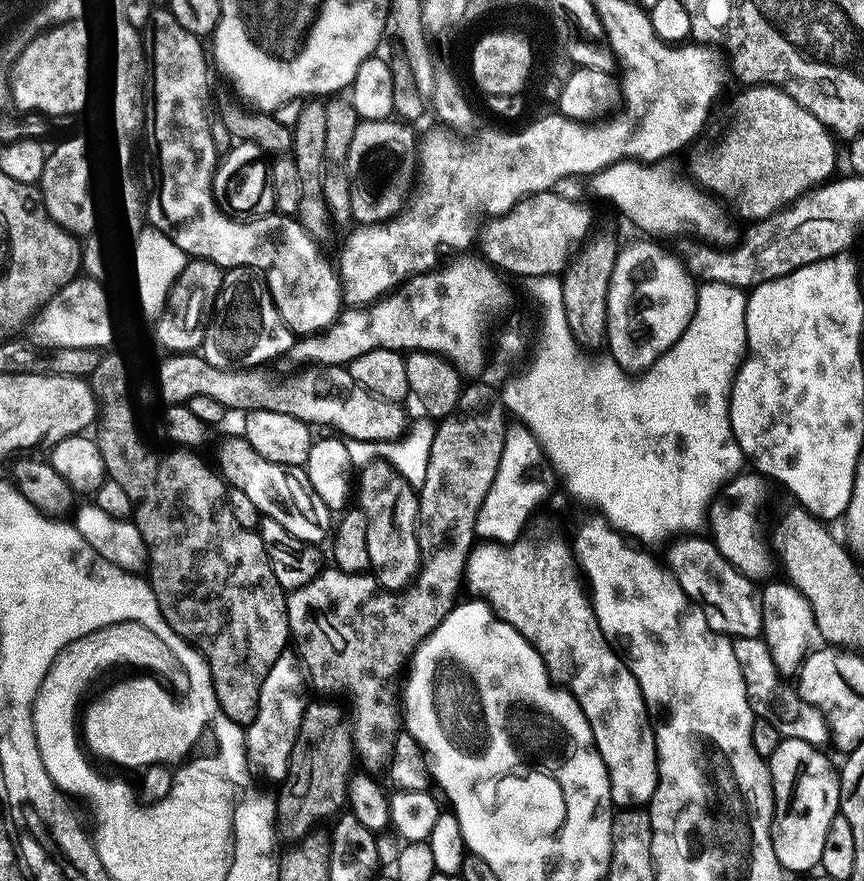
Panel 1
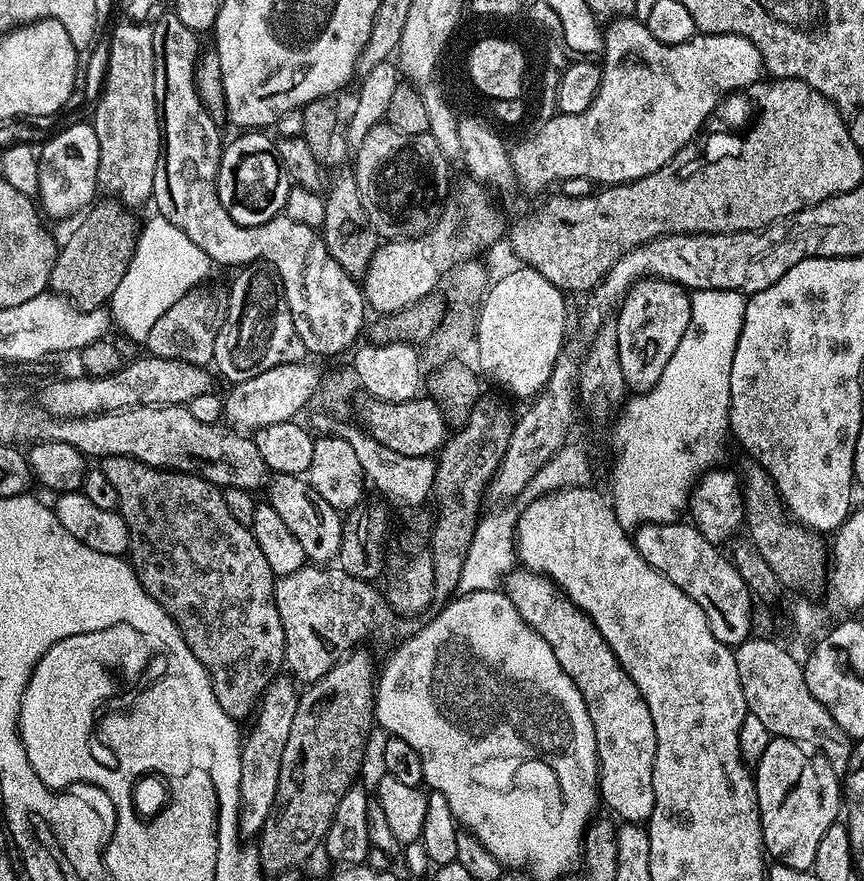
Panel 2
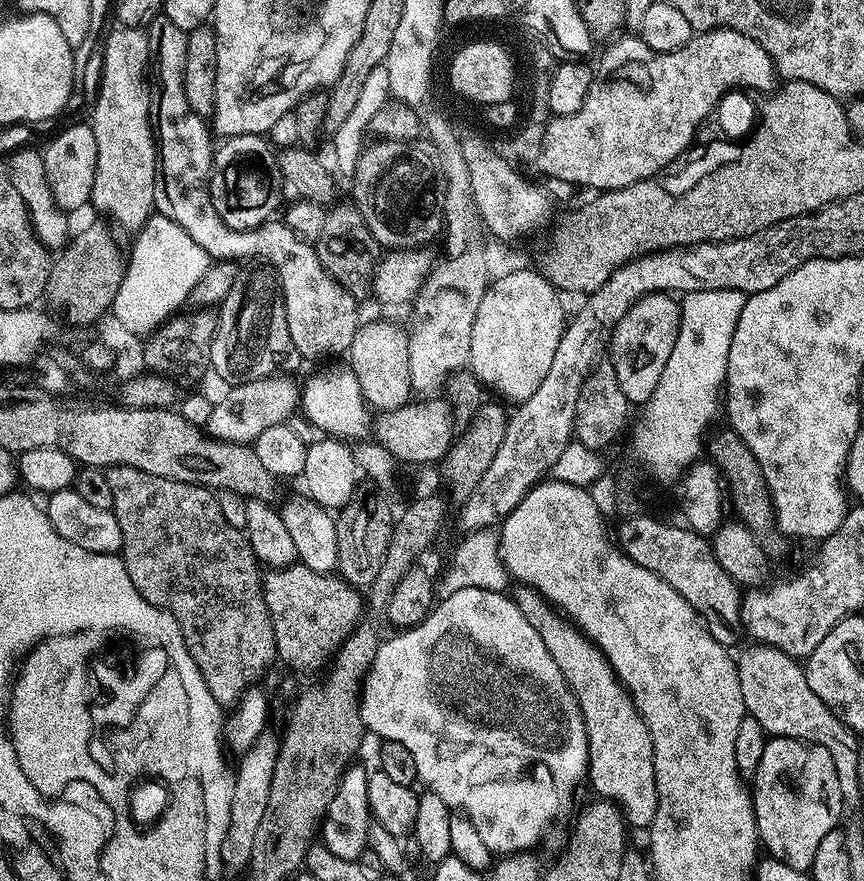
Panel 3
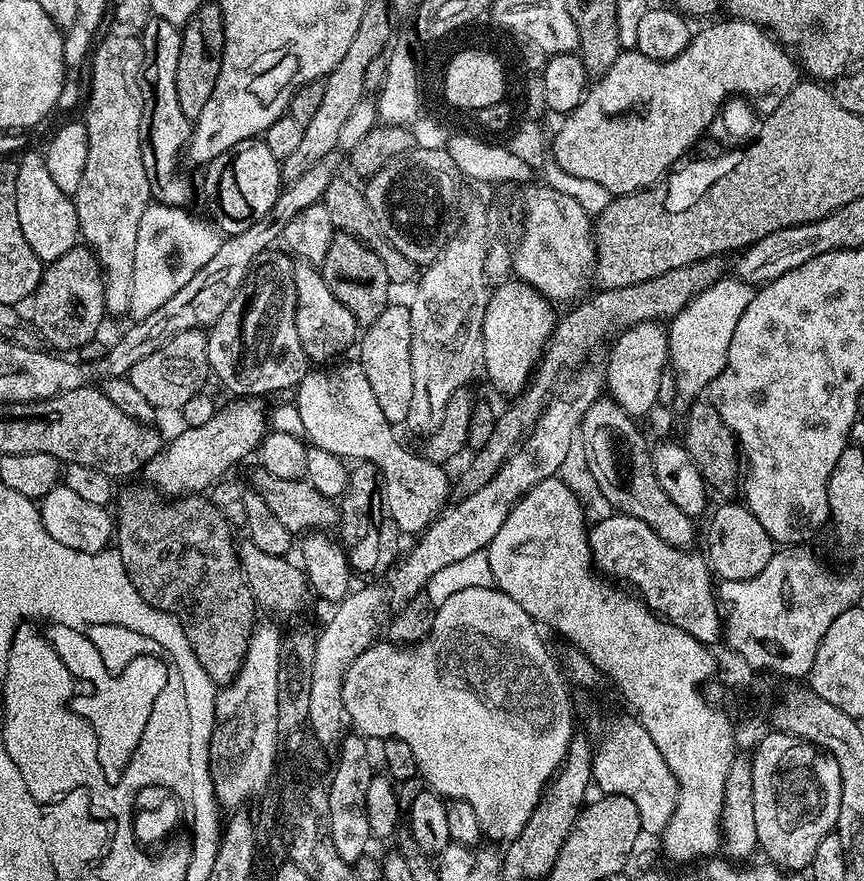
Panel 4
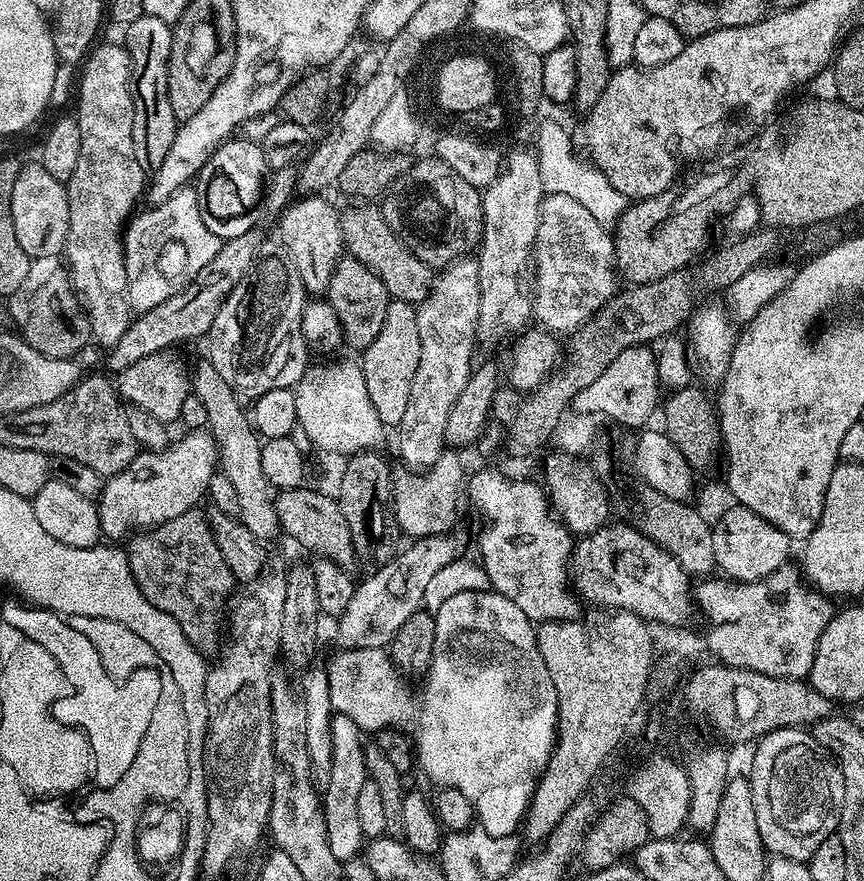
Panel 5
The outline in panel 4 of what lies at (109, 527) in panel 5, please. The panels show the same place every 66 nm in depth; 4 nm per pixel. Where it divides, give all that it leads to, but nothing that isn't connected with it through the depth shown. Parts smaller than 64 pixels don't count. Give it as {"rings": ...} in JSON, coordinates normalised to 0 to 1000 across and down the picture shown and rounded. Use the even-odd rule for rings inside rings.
{"rings":[[[275,449],[266,453],[264,459],[257,459],[237,482],[214,485],[212,489],[194,505],[186,507],[184,515],[179,516],[164,532],[164,540],[172,551],[181,554],[189,562],[203,565],[213,562],[228,562],[240,557],[247,549],[256,544],[271,527],[292,516],[300,510],[300,504],[310,490],[310,461],[302,451]]]}

